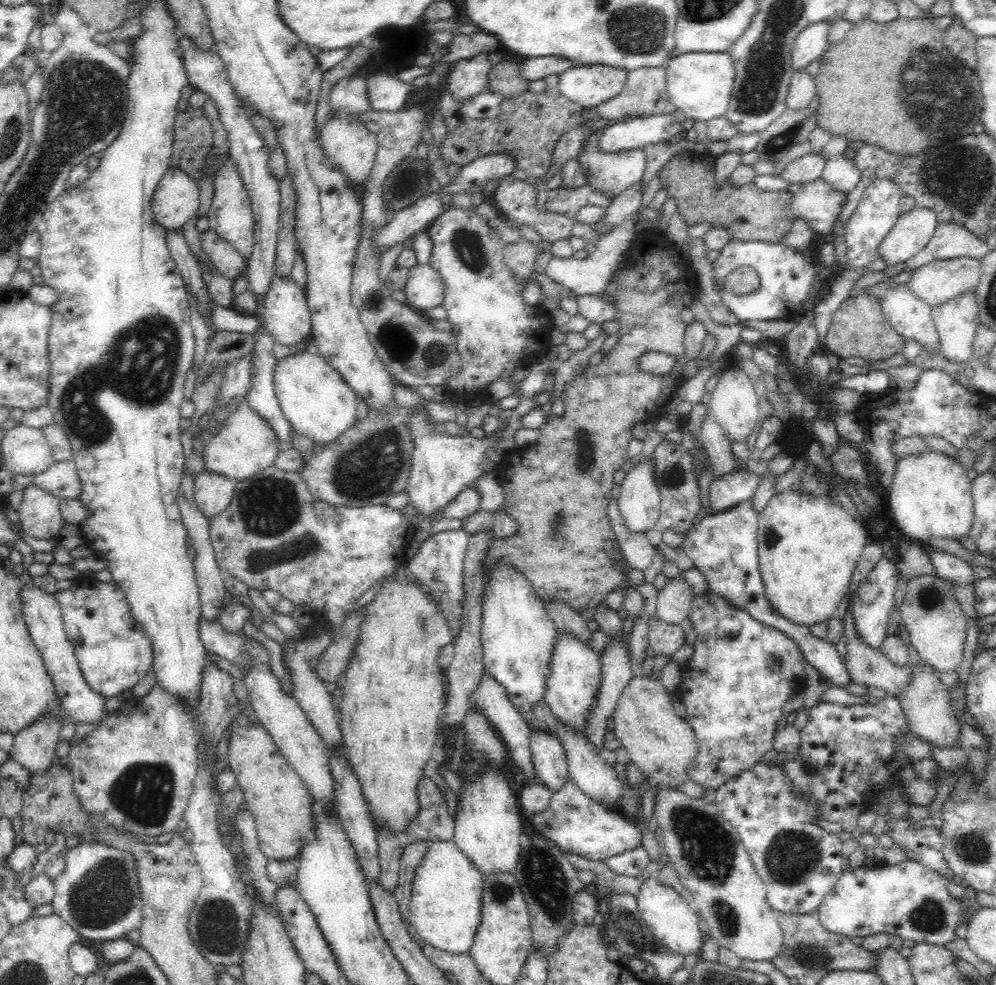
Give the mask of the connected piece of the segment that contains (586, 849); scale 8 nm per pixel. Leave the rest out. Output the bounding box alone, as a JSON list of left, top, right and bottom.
[529,776,642,861]

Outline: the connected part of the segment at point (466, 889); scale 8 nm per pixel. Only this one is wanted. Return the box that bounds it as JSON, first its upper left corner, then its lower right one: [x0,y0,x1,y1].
[409,840,483,954]

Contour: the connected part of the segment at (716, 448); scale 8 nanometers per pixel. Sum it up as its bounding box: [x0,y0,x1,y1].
[700,412,739,478]

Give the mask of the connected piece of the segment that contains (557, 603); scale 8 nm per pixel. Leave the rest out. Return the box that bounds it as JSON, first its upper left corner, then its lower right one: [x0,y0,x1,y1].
[544,600,593,643]

